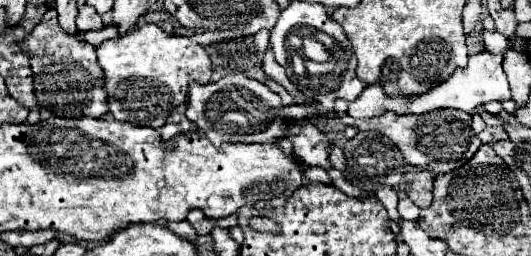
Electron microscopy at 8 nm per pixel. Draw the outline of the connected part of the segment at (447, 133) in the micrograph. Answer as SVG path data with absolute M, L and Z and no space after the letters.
M346 100L334 102L334 112L342 124L354 126L362 132L376 130L376 132L388 136L398 146L398 150L402 152L402 156L408 164L430 170L434 176L450 172L454 168L460 168L482 146L476 132L472 130L472 124L470 124L472 116L468 112L458 112L458 110L430 110L430 114L390 114L390 112L386 112L378 118L354 120L348 116L346 108L348 108Z

